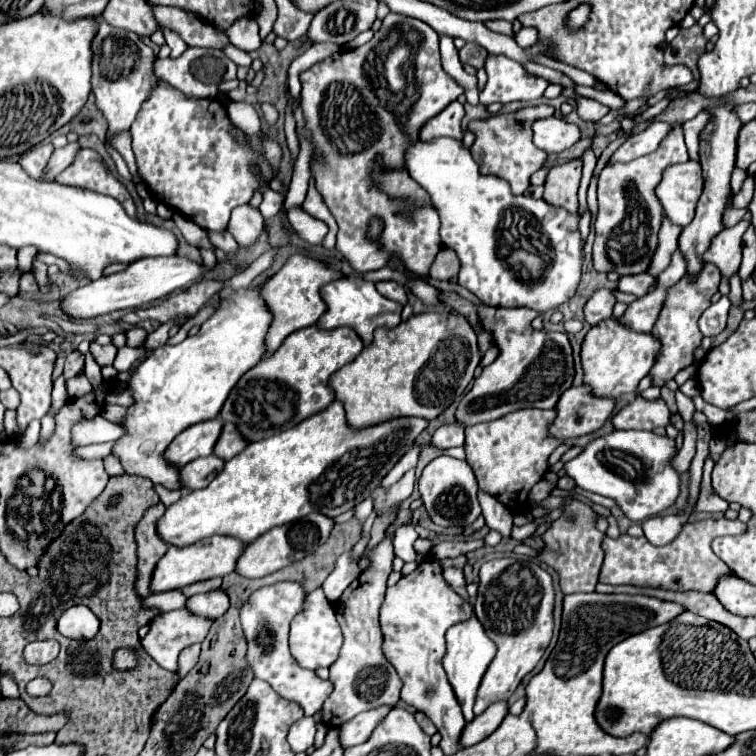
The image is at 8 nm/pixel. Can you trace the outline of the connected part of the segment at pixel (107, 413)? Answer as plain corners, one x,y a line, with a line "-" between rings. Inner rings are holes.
106,404
101,412
101,415
108,421
121,424
127,411
125,407
119,405

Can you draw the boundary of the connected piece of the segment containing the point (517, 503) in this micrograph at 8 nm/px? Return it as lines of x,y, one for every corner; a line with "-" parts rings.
519,409
517,413
509,413
497,421
479,423
465,429
467,463
475,471
479,489
495,497
511,513
523,513
527,499
519,499
519,495
525,493
527,497
531,487
545,477
549,469
549,455
563,443
561,439
549,435
549,425
555,415
555,409

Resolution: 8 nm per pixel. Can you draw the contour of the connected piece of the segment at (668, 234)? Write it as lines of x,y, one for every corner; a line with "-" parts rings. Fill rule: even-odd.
663,217
661,229
659,229
659,247
657,247
657,253
653,257
653,273
651,275
659,275
663,269
669,267
671,255
677,249
679,233
681,233
681,227
673,225
667,217

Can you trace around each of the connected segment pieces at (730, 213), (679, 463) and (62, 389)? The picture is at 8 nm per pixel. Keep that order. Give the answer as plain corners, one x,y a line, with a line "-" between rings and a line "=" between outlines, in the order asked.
731,203
727,205
727,211
725,211
725,227
733,227
737,225
745,215
745,209
731,209
=
685,423
683,427
683,444
681,450
673,458
673,468
684,473
688,471
691,461
696,453
697,429
695,423
=
63,375
55,379
53,383
53,407
61,407
67,403
67,387
65,387
65,378

